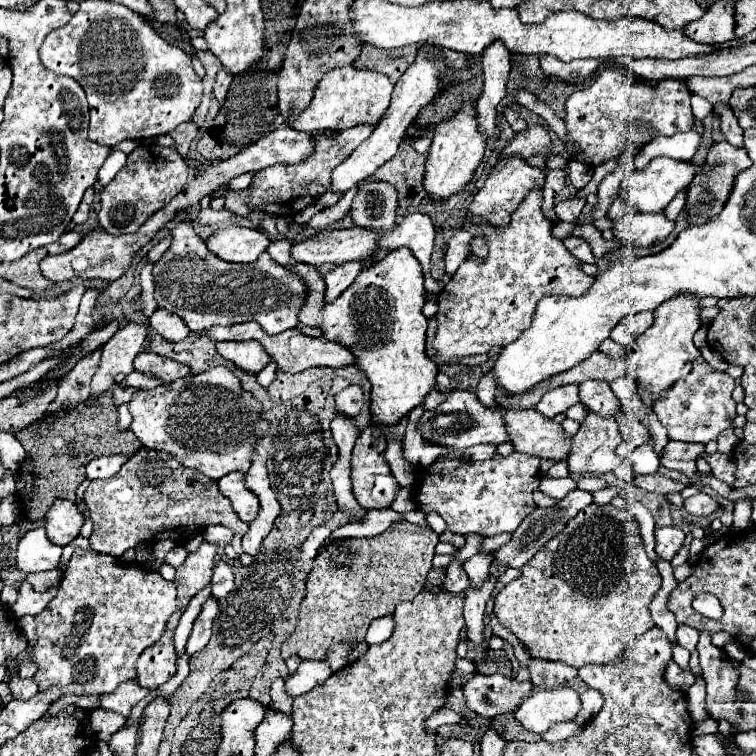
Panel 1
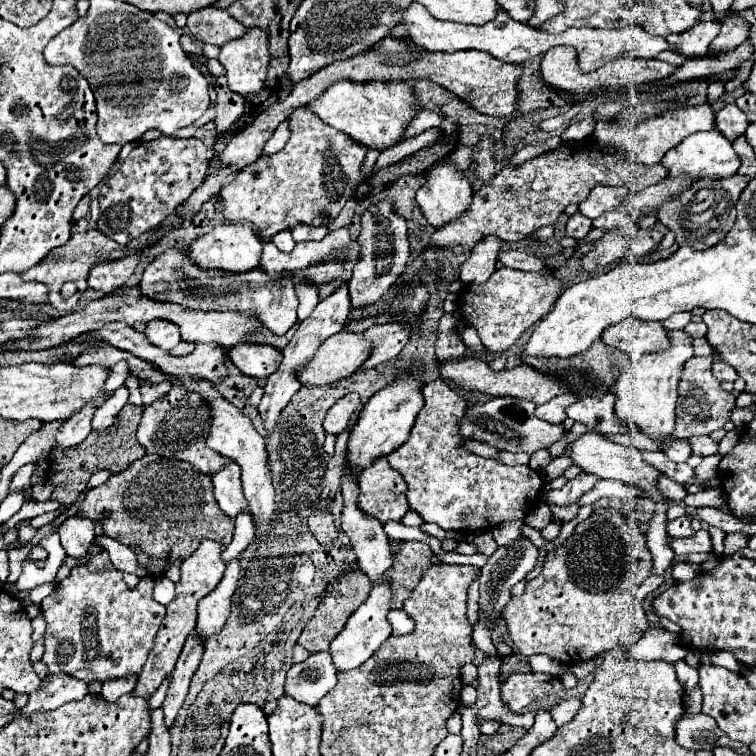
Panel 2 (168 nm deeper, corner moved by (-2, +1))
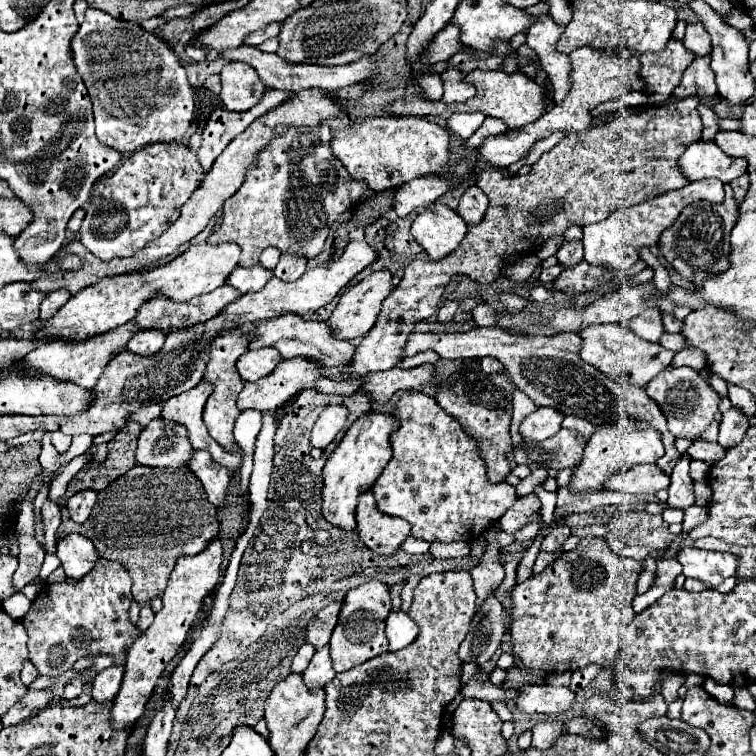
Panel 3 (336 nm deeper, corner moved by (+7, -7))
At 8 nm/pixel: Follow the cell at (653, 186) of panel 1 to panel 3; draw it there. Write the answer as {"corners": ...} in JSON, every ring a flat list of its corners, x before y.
{"corners":[[694,142,686,148,686,152,678,160,680,172,688,180,702,180,702,178,718,178,720,182,728,184,734,178,746,172,746,160,728,158,720,146,714,142]]}

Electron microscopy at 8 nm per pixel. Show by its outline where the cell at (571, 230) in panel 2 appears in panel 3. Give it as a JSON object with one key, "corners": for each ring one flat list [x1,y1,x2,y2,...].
{"corners":[[570,240,570,242,564,242,558,252,556,252,556,258,562,266,570,268,574,264,578,264,582,260,582,240]]}

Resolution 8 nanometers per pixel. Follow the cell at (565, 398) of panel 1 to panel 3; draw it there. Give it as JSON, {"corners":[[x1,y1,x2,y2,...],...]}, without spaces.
{"corners":[[542,406,524,418,524,422,520,424,520,434,524,438,532,438,532,440,546,440,548,436,552,436,560,430,562,420,564,420,562,412]]}

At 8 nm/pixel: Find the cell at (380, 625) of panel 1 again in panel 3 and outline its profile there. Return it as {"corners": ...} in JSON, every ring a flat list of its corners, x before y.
{"corners":[[390,612,386,618,386,636,388,636,388,650,396,652,406,648,418,636,418,624,408,618,406,612]]}

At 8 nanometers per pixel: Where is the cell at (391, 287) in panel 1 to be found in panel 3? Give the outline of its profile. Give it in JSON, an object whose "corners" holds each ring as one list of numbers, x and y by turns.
{"corners":[[378,410,362,414,348,428,344,438,336,446,336,450,326,460,324,472,322,472,322,478,324,478,322,514,326,516,326,520,330,520,330,524,346,528,346,530,356,528,354,510,358,504,358,496,376,482,376,478,388,464,388,460,392,456,390,438,396,430,398,430,398,418,394,414,386,414,386,412,378,412]]}

